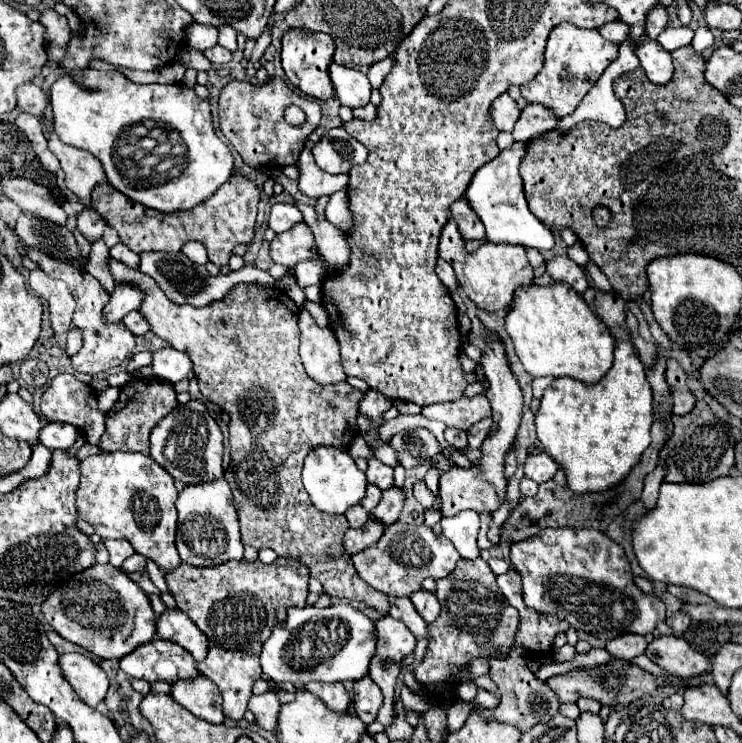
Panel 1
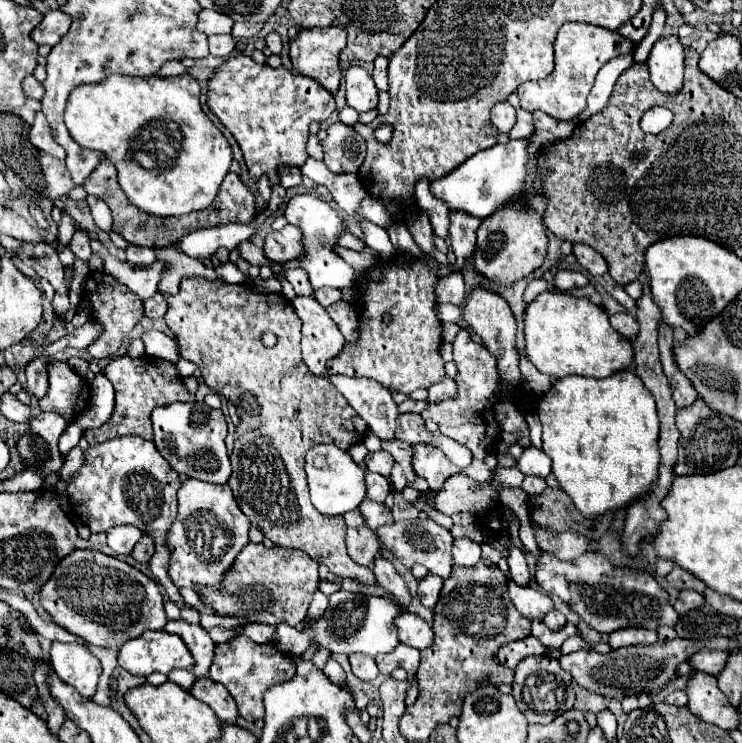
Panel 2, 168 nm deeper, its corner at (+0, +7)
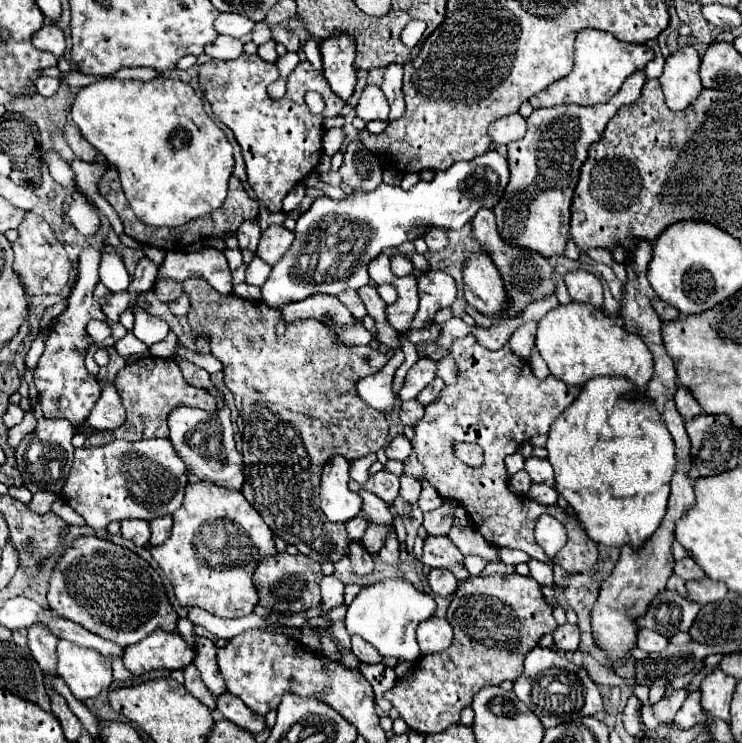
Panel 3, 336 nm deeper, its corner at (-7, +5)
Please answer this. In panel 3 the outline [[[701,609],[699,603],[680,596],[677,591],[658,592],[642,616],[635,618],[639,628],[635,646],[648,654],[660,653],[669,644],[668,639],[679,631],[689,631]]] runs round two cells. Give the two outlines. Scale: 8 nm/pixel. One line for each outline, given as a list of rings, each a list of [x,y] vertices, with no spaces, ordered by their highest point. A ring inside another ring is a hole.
[[[665,588],[654,596],[642,616],[635,618],[635,624],[638,628],[655,630],[671,638],[679,631],[690,630],[699,609],[699,603]]]
[[[639,628],[635,639],[635,646],[643,649],[648,654],[660,653],[669,644],[668,639],[669,637],[661,635],[658,631]]]

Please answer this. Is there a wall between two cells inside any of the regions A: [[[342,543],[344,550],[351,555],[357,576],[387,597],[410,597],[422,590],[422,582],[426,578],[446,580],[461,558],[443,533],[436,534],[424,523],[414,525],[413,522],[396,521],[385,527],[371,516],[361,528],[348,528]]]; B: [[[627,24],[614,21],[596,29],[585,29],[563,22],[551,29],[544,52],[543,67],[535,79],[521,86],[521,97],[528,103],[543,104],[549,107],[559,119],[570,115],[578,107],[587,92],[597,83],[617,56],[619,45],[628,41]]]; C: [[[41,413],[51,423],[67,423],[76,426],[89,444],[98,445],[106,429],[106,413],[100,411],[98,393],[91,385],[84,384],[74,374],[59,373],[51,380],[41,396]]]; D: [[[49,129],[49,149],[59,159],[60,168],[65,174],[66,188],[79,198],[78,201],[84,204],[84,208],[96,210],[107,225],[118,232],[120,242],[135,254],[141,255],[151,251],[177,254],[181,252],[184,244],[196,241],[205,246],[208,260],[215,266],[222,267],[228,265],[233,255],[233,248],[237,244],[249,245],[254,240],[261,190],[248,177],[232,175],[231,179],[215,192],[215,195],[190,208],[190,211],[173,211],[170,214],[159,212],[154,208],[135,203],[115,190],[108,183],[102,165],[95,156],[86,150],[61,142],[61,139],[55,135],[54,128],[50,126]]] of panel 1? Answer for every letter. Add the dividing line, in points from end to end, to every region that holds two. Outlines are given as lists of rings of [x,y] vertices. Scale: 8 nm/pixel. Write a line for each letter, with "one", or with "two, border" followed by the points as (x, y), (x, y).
A: two, border (386, 527), (374, 543), (351, 555)
B: two, border (596, 28), (605, 39), (618, 45)
C: one
D: two, border (107, 183), (103, 182), (93, 189), (90, 194), (91, 207)

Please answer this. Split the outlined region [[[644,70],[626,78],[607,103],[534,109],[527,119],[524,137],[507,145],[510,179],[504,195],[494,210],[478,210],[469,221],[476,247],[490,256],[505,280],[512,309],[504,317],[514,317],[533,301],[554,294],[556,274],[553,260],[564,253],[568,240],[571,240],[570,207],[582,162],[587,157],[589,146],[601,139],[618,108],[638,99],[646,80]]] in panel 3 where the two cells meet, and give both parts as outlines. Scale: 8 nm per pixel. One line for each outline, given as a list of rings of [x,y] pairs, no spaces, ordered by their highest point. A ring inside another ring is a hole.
[[[644,70],[626,78],[607,103],[588,107],[569,104],[532,111],[524,137],[507,145],[510,179],[493,210],[499,238],[503,242],[553,260],[564,253],[568,240],[571,240],[570,207],[582,162],[589,146],[601,139],[618,108],[638,99],[646,80]]]
[[[485,208],[478,210],[472,220],[469,221],[469,225],[471,238],[475,241],[476,247],[483,249],[483,252],[490,256],[505,280],[512,309],[504,317],[514,317],[533,301],[541,299],[545,295],[554,294],[556,274],[553,271],[553,259],[542,257],[542,255],[535,254],[534,251],[521,250],[519,247],[503,242],[499,238],[493,210],[486,210]]]

